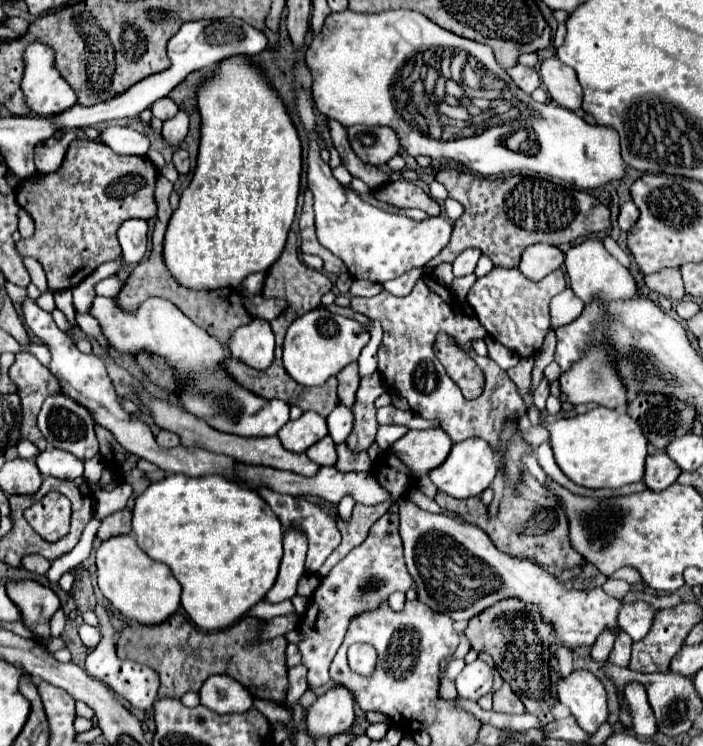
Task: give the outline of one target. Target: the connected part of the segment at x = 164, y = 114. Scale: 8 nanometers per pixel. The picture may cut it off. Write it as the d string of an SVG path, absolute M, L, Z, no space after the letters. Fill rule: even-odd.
M160 98L160 100L156 100L156 102L150 106L150 110L152 110L152 114L154 114L156 118L168 120L170 116L174 116L174 114L178 112L178 104L176 104L174 100L170 100L170 98Z

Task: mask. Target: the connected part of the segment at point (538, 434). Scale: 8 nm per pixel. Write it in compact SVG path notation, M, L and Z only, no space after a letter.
M522 416L518 420L518 428L520 428L520 434L522 434L522 440L526 444L530 444L532 448L538 448L538 444L542 444L542 440L548 440L550 434L546 432L546 428L542 426L532 426L528 422L528 416Z

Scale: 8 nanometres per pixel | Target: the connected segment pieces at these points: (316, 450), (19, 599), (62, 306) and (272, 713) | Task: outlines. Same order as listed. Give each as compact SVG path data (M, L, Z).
M326 436L320 442L316 442L314 446L310 446L306 450L306 454L318 466L334 466L336 464L336 444L334 444L334 440L330 436Z
M30 580L28 582L10 582L6 586L6 592L8 592L10 600L18 606L18 610L26 616L28 630L38 634L36 638L40 638L40 640L50 638L50 636L42 636L42 634L48 628L54 612L60 608L58 596L50 588L46 588L38 582L30 582Z
M62 290L60 292L54 293L54 300L56 308L58 308L60 311L64 313L71 325L77 327L71 290Z
M254 698L254 707L262 712L272 724L280 722L287 725L292 721L293 711L272 701Z

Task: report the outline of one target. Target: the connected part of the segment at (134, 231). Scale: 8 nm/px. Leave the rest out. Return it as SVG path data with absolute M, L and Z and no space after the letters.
M126 220L118 228L118 242L122 246L122 262L124 266L128 264L138 264L142 256L146 254L146 238L148 234L148 224L146 220Z

